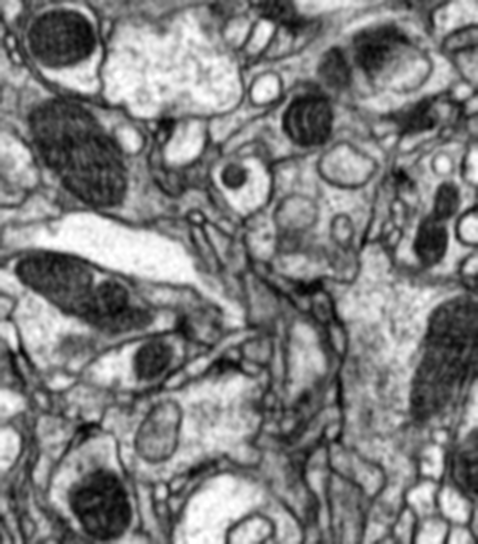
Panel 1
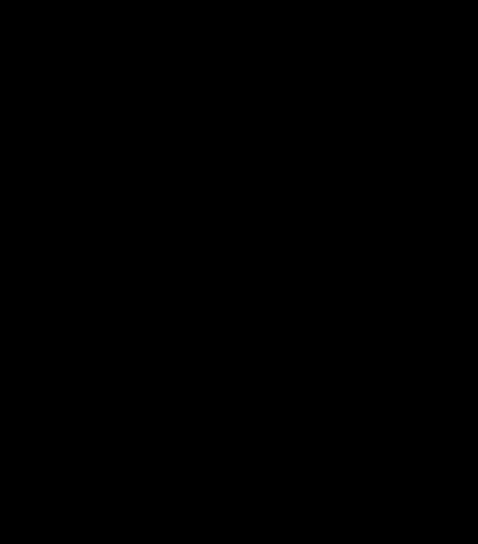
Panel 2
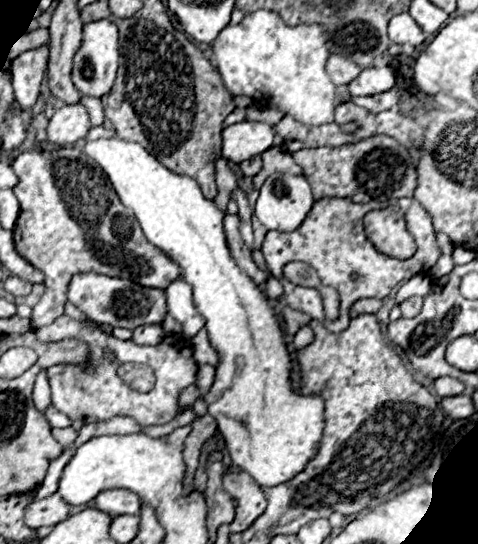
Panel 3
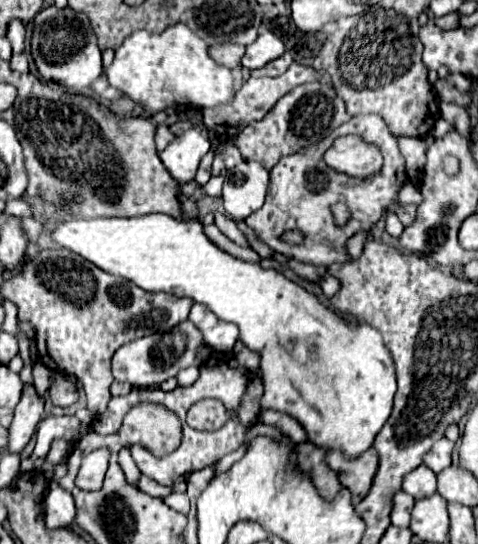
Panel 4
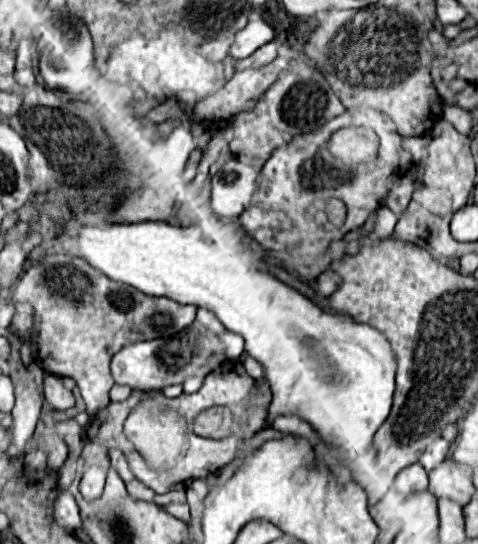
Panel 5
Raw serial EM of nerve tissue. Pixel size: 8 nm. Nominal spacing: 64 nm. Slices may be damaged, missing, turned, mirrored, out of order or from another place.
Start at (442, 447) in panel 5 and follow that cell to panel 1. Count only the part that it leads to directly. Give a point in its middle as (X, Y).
(431, 463)

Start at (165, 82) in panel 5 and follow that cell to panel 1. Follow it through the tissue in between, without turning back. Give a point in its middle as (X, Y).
(172, 67)

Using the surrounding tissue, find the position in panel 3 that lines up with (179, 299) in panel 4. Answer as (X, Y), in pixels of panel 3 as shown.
(172, 265)

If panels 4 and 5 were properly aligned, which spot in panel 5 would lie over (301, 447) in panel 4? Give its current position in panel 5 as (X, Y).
(316, 450)

